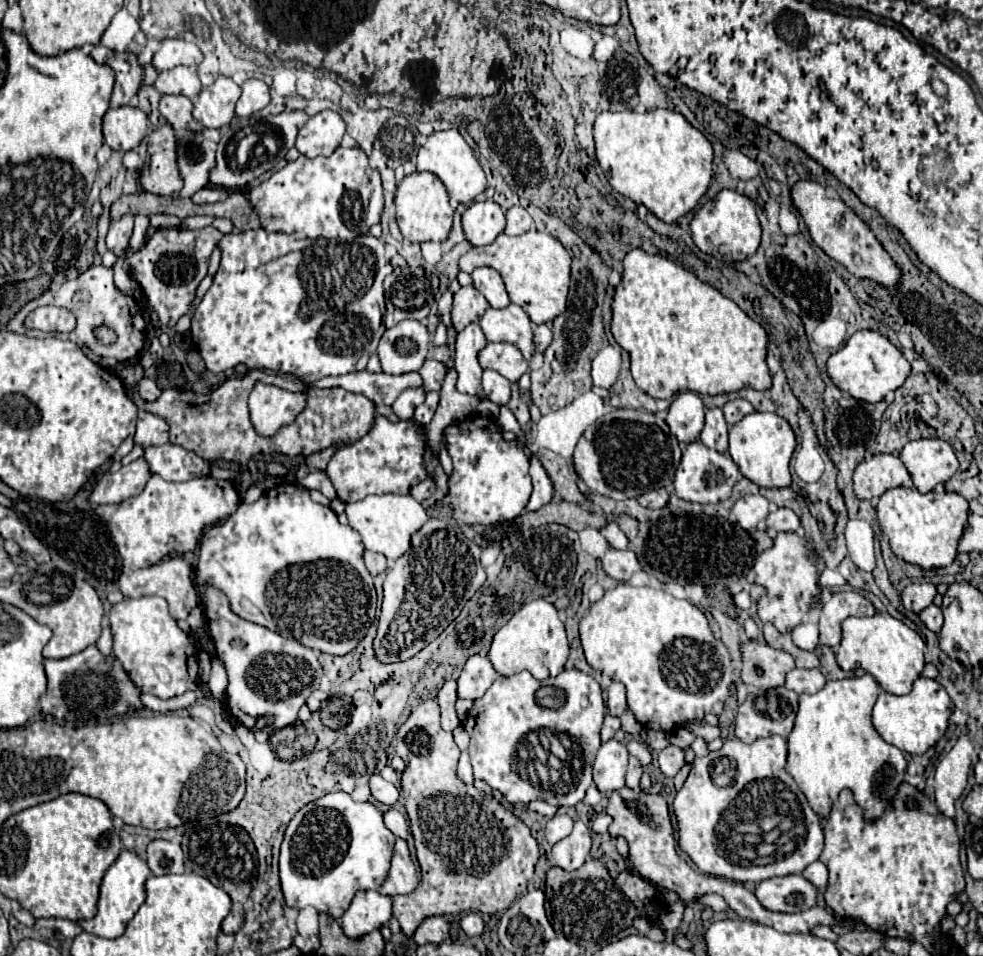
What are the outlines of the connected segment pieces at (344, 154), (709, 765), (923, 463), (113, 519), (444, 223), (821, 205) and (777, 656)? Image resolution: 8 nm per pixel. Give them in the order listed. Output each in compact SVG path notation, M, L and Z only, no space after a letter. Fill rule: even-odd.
M338 147L330 157L308 159L300 155L270 179L250 189L248 199L266 231L296 233L300 239L340 237L352 241L380 221L384 205L380 175L370 167L360 147Z
M780 735L744 743L738 737L728 737L720 751L696 757L692 771L674 799L674 813L678 819L680 849L696 863L702 873L718 875L738 883L758 885L764 879L778 875L802 873L814 863L824 849L822 819L812 811L808 799L786 773L786 739Z
M936 437L908 441L900 451L900 459L920 493L928 493L938 483L946 483L958 469L958 459L950 443Z
M152 475L144 491L118 505L100 505L96 513L110 529L118 555L128 569L156 565L172 553L194 551L206 527L230 517L238 507L238 493L230 481L196 477L184 483L168 483Z
M416 171L406 175L398 183L396 193L396 219L402 235L414 243L420 241L444 241L452 229L454 209L448 203L448 193L444 183L428 171Z
M798 181L792 189L792 201L802 215L812 241L834 261L844 265L852 275L870 279L884 289L896 289L900 285L900 267L892 261L888 251L874 237L870 227L842 201L826 195L826 189L814 181Z
M756 639L742 641L740 653L742 653L740 677L746 685L764 689L780 687L784 685L786 671L794 669L794 659L790 653L774 649Z

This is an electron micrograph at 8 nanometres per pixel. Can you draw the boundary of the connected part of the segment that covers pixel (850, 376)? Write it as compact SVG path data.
M870 329L856 331L840 351L830 355L826 367L832 383L838 389L848 391L854 399L868 403L878 403L890 391L896 391L910 373L910 363L904 359L900 349L892 345L882 333Z

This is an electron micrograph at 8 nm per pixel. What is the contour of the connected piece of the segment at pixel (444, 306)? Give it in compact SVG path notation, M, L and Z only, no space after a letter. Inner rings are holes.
M444 291L442 297L438 299L438 311L442 315L442 321L446 327L450 327L450 307L452 307L452 293Z

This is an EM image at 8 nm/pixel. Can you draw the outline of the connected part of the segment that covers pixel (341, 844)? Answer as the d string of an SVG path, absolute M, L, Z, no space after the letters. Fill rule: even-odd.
M336 791L328 793L306 807L302 807L294 819L288 823L282 851L280 851L280 881L286 905L294 909L304 909L308 905L332 917L342 917L348 909L352 897L360 889L380 889L390 869L390 855L394 835L384 827L382 811L372 803L356 803L348 793Z

